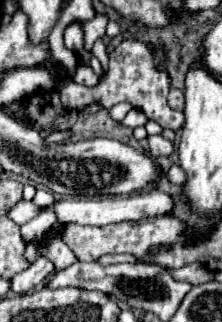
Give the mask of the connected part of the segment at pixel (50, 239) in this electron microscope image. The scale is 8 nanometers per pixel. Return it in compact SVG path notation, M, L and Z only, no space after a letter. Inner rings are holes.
M56 222L48 232L44 232L38 238L42 256L46 256L48 260L52 260L54 266L56 266L56 270L64 270L64 268L68 268L70 264L76 262L74 252L64 244L64 240L60 240L60 228L64 228L64 226L60 222Z

